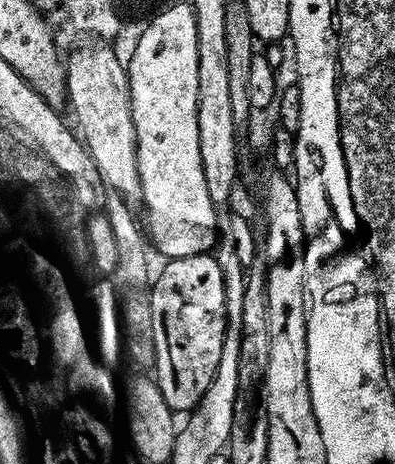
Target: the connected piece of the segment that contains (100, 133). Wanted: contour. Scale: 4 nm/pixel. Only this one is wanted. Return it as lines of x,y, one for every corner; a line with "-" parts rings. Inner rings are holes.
109,44
86,45
78,49
69,58
65,58
66,95
68,105
74,108
74,117
78,120
77,132
80,134
86,150
98,168
102,184
107,190
119,193
122,200
134,203
142,196
142,177
138,174
138,156
136,155
136,127
132,123
130,110
130,76
126,74
126,65
109,49

